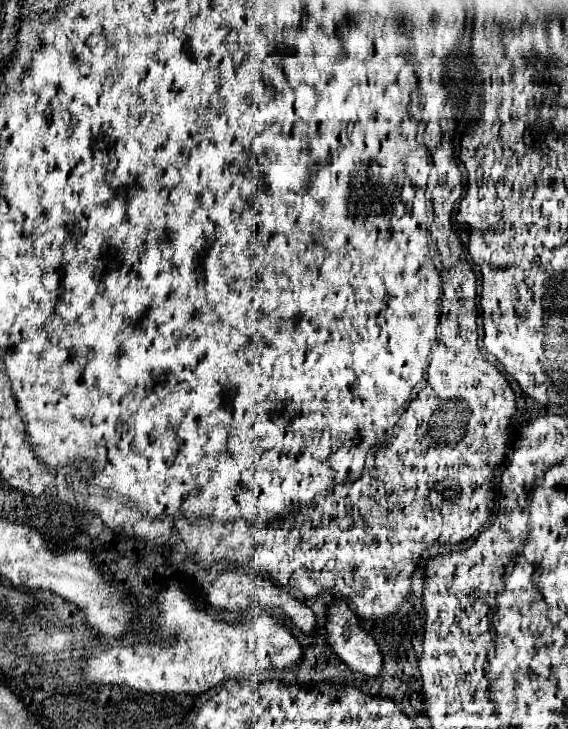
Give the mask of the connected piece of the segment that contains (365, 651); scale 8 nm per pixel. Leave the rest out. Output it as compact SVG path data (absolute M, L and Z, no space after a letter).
M336 603L328 609L326 631L330 647L350 669L368 677L382 675L382 653L374 637L344 603Z

